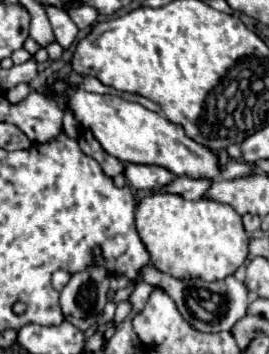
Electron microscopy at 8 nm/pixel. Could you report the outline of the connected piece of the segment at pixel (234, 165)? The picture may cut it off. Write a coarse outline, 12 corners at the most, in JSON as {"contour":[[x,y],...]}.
{"contour":[[247,162],[223,166],[221,176],[229,180],[251,176],[253,166]]}

